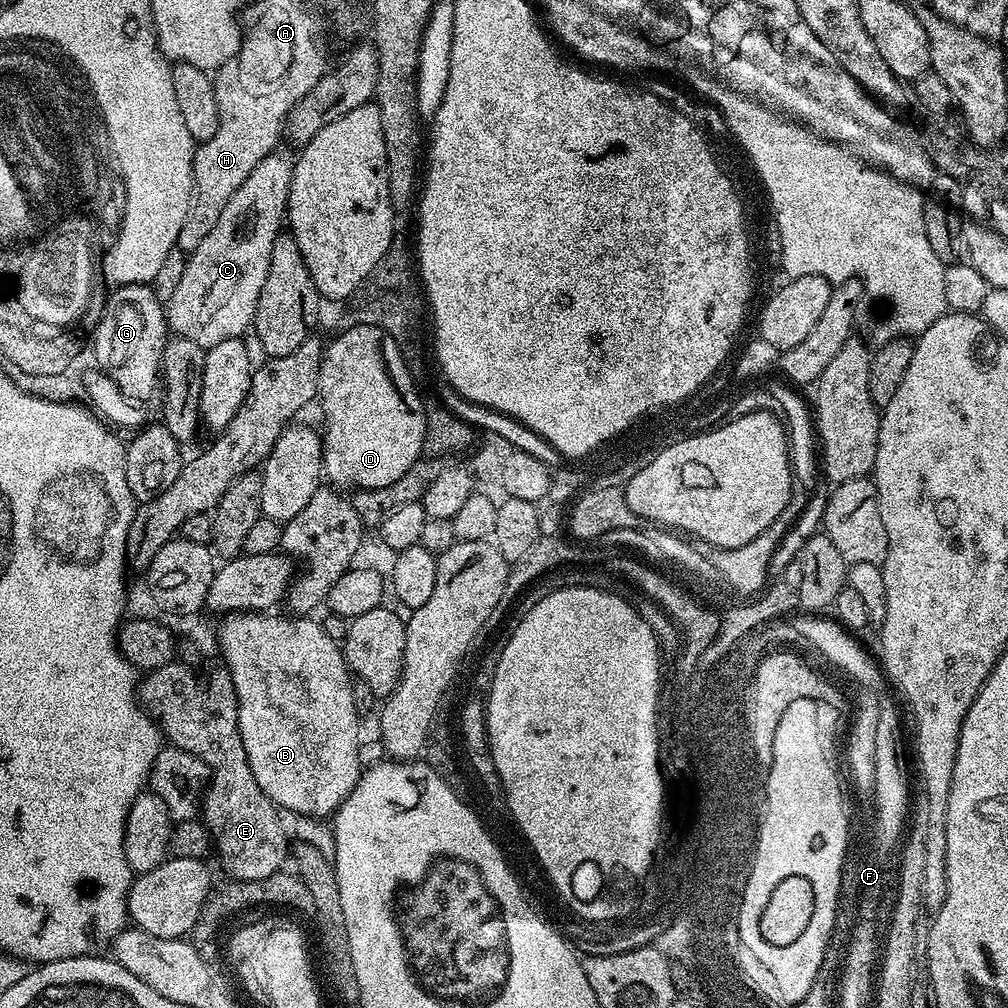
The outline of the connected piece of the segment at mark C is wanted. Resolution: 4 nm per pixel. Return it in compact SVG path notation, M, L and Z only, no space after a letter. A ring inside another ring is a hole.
M283 150L271 152L262 158L262 162L250 170L250 178L246 178L246 182L234 190L234 198L230 198L222 214L218 214L218 222L214 222L214 230L202 238L202 246L198 246L198 250L185 259L182 282L178 282L174 298L166 301L168 327L175 335L190 338L190 342L198 342L198 346L207 350L218 342L243 337L243 332L252 328L258 298L262 294L262 286L266 286L266 273L270 270L270 250L274 250L274 242L281 236L286 224L293 163L293 157L288 157Z

